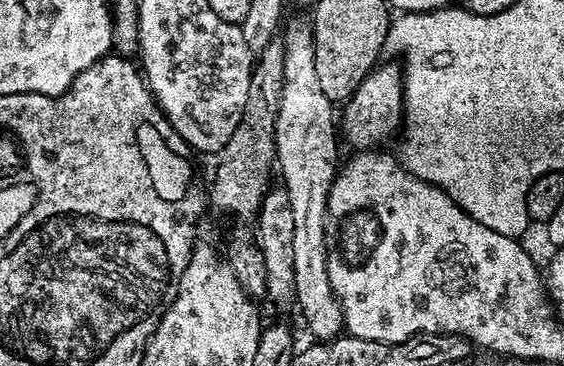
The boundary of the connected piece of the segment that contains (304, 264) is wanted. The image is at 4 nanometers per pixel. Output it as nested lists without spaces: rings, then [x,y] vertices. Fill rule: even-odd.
[[[309,27],[294,28],[282,44],[284,50],[284,82],[280,90],[278,117],[276,118],[277,167],[282,168],[281,183],[292,198],[294,236],[292,241],[296,286],[296,308],[306,319],[306,328],[318,342],[333,340],[343,331],[342,307],[328,282],[328,254],[326,253],[326,211],[332,182],[338,175],[338,144],[336,108],[324,94],[316,75],[314,38]]]

